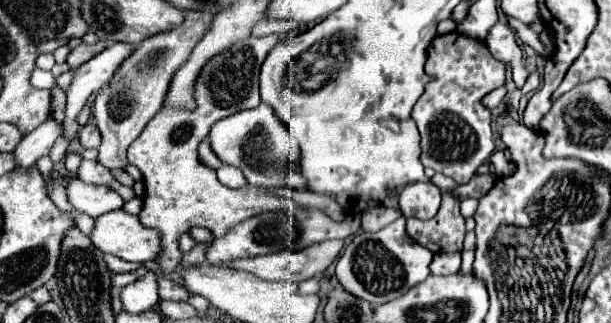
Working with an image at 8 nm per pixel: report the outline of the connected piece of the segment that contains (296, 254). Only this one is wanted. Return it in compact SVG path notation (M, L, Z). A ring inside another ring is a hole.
M324 241L300 251L280 251L280 253L272 253L272 255L260 255L260 257L248 257L248 259L236 259L232 263L228 263L228 267L232 269L240 269L240 271L248 271L258 275L264 281L292 281L292 283L300 283L306 279L312 279L316 275L322 275L328 265L340 255L344 241Z

